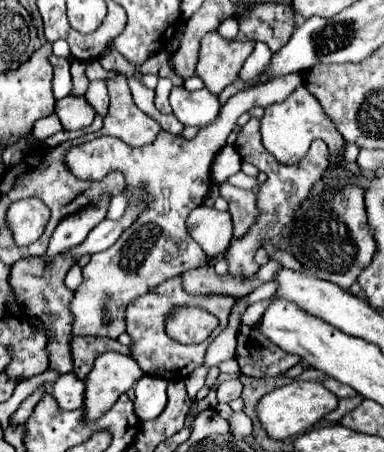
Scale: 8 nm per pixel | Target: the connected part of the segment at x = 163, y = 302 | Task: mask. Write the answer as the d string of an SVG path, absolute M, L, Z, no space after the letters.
M177 276L175 280L167 280L167 284L159 284L159 288L155 288L155 292L147 292L147 296L139 296L139 300L135 300L135 304L131 304L131 308L127 308L125 320L127 320L127 334L131 336L131 346L129 346L131 356L137 360L137 364L141 366L141 370L145 374L163 376L169 382L185 380L197 366L201 366L205 352L213 340L213 338L207 338L205 342L201 342L197 346L185 346L185 344L171 340L163 330L165 318L163 318L163 314L157 314L157 310L171 310L175 304L205 304L205 308L217 312L217 316L221 320L219 330L223 330L227 326L227 318L229 318L231 306L235 304L235 298L219 296L219 294L215 294L215 296L191 296L185 292L181 276Z

